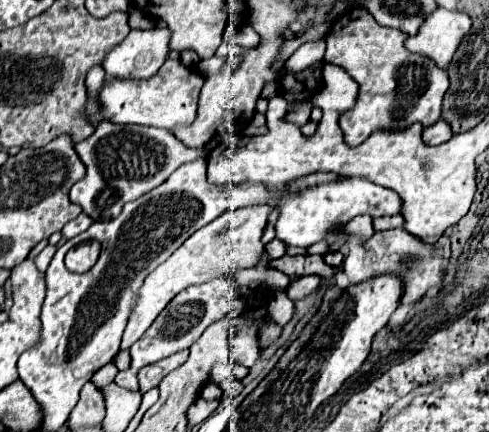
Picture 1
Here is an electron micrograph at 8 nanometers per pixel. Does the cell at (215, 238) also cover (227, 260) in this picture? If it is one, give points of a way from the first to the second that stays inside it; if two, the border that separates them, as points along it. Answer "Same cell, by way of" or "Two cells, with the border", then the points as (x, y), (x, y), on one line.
Same cell, by way of (222, 249)

